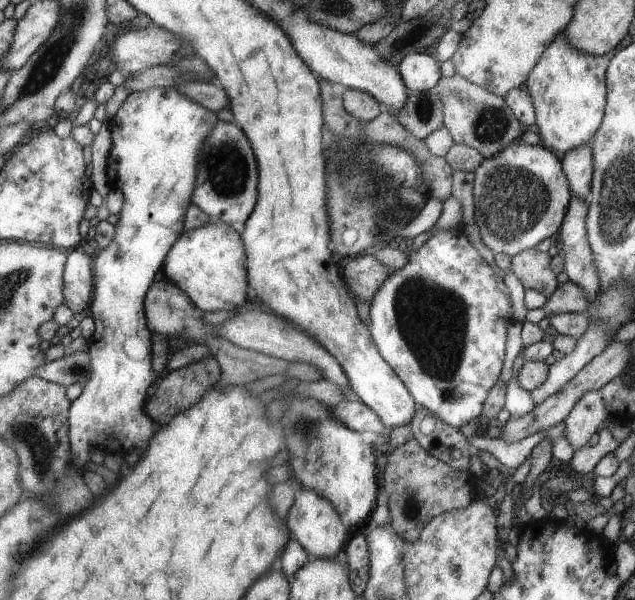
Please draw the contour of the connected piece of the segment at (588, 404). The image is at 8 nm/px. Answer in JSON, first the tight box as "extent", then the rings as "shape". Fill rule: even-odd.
{"extent":[563,390,608,455],"shape":[[[599,390],[587,391],[572,408],[572,411],[568,414],[568,417],[563,421],[565,423],[565,428],[568,433],[566,437],[568,441],[573,445],[575,449],[575,455],[577,449],[582,446],[586,446],[590,437],[593,433],[596,433],[598,425],[605,421],[608,417],[607,409],[605,408],[601,393]]]}

